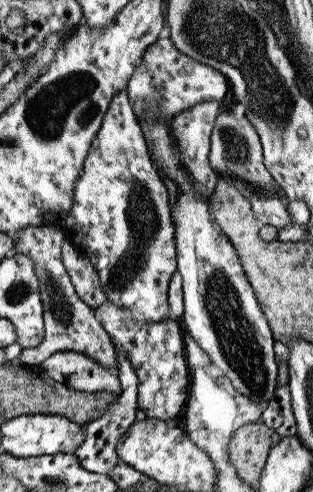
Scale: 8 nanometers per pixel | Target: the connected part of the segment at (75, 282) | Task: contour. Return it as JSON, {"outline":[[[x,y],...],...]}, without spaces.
{"outline":[[[64,240],[64,246],[62,246],[62,262],[70,274],[72,286],[76,286],[76,294],[80,300],[84,300],[92,308],[108,300],[106,294],[100,290],[100,280],[94,266],[68,240]]]}

